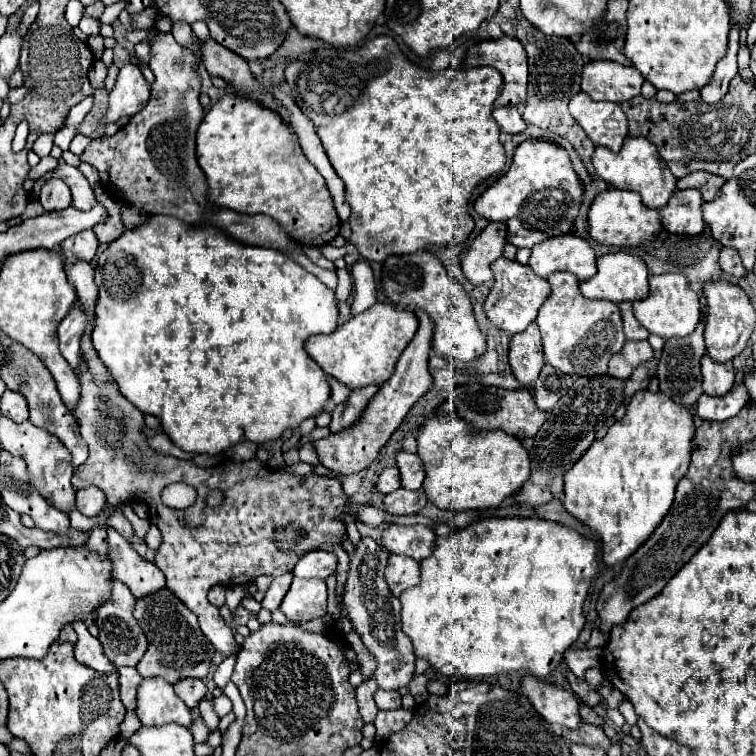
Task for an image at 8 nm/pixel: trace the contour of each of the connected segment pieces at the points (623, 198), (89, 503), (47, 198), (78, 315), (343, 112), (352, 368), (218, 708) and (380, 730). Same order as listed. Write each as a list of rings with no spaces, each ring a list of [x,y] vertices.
[[[607,188],[605,192],[595,196],[587,214],[587,224],[589,224],[589,236],[595,242],[605,246],[619,246],[619,248],[639,246],[645,240],[653,240],[661,232],[659,212],[647,208],[637,192],[617,190],[617,188]]]
[[[89,486],[77,492],[77,510],[85,516],[97,516],[105,508],[105,494],[99,488]]]
[[[49,178],[39,194],[39,202],[45,212],[51,210],[65,210],[71,206],[71,192],[69,186],[61,178]]]
[[[75,302],[57,328],[60,352],[73,370],[77,370],[77,366],[81,364],[79,342],[81,342],[85,328],[87,328],[87,312]]]
[[[377,36],[353,50],[339,50],[335,46],[325,44],[319,50],[289,62],[285,68],[285,80],[291,88],[291,94],[297,102],[297,106],[315,124],[315,130],[323,142],[329,162],[333,164],[333,168],[341,176],[341,180],[345,182],[347,202],[351,204],[349,224],[353,230],[349,242],[359,250],[361,258],[365,258],[367,262],[383,262],[391,254],[413,254],[413,252],[425,248],[427,244],[453,244],[453,242],[459,244],[459,242],[467,240],[467,236],[475,228],[475,222],[467,208],[473,188],[477,184],[481,184],[485,178],[489,178],[493,172],[501,172],[505,166],[505,150],[503,150],[503,144],[499,142],[501,130],[497,128],[497,122],[491,116],[493,100],[501,92],[501,74],[495,68],[467,68],[467,70],[445,68],[441,72],[423,70],[409,62],[409,58],[399,50],[399,44],[391,36]]]
[[[377,302],[365,312],[353,316],[331,334],[317,334],[305,342],[309,356],[321,366],[321,370],[351,390],[383,384],[393,372],[399,356],[417,332],[417,316],[411,310],[401,310],[393,304]]]
[[[221,694],[219,698],[213,698],[213,704],[215,704],[215,712],[219,714],[219,718],[223,718],[225,714],[229,714],[231,712],[231,700],[225,696],[225,694]]]
[[[397,708],[397,710],[381,710],[375,718],[375,726],[377,726],[377,736],[375,740],[387,740],[391,734],[399,732],[401,728],[405,728],[405,724],[409,724],[409,720],[413,718],[413,710],[405,710],[405,708]]]

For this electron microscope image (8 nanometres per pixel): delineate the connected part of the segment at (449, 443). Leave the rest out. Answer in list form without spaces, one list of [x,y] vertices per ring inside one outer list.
[[[455,412],[431,416],[419,428],[417,444],[417,454],[423,460],[427,474],[423,482],[425,492],[397,488],[395,492],[387,494],[383,504],[389,514],[417,514],[427,500],[437,508],[453,512],[497,508],[529,478],[529,454],[521,440],[501,430],[477,432],[475,428],[469,428],[469,424],[465,424],[465,420],[461,420]]]

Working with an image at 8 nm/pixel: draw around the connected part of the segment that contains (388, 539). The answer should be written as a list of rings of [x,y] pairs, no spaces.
[[[415,524],[415,526],[389,526],[383,530],[381,546],[389,554],[405,554],[417,562],[427,558],[433,552],[435,534],[431,528]]]

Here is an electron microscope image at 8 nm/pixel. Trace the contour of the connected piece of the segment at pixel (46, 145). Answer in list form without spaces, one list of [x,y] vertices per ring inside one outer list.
[[[43,134],[43,136],[39,136],[37,140],[35,140],[35,144],[33,144],[33,152],[37,154],[37,156],[49,156],[49,152],[51,152],[51,148],[53,148],[53,134]]]

